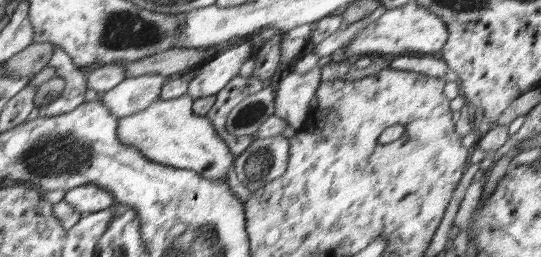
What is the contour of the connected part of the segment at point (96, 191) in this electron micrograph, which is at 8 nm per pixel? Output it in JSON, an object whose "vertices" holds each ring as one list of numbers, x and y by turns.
{"vertices":[[86,184,86,186,73,188,67,191,65,199,84,215,106,210,115,203,114,196,98,184]]}

